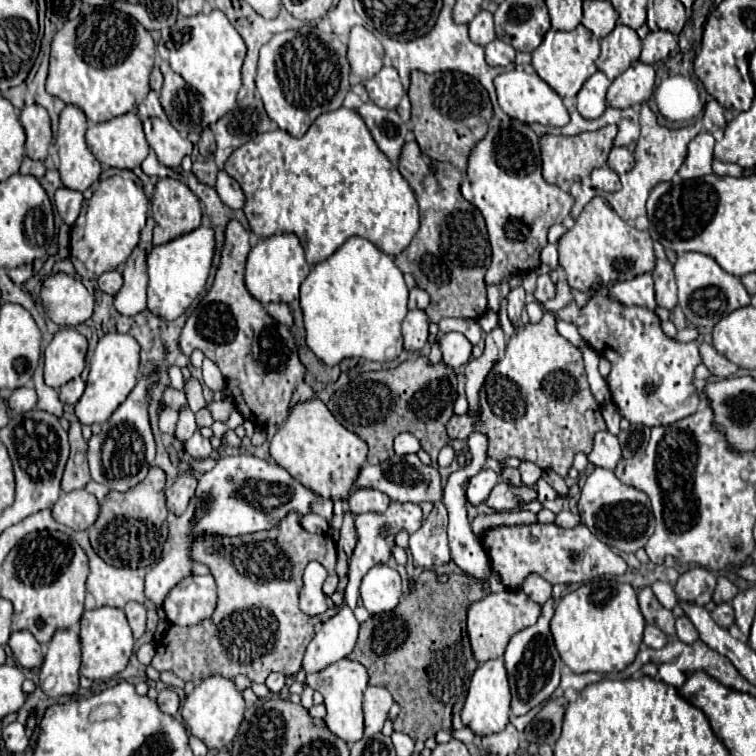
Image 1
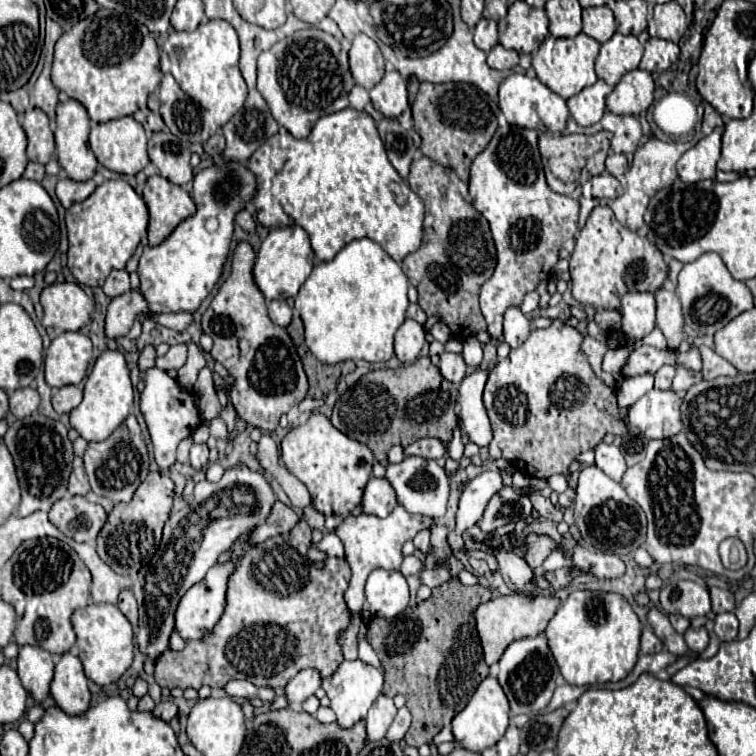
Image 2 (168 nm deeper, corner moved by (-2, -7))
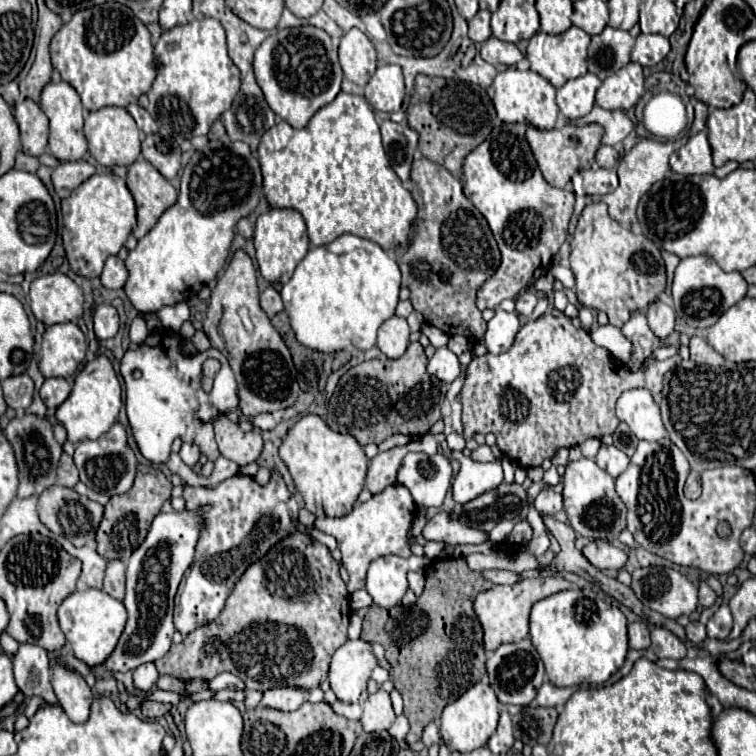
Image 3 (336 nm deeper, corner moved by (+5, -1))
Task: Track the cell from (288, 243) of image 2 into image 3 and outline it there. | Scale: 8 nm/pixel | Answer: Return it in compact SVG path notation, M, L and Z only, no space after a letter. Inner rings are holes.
M268 209L256 219L254 247L262 277L274 285L284 285L286 281L290 281L290 273L294 273L298 261L302 261L310 247L302 215L296 209Z

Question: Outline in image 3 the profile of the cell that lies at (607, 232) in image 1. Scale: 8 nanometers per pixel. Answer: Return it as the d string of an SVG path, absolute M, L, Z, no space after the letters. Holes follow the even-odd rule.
M590 203L584 207L570 245L572 245L570 265L576 277L576 293L580 305L604 311L610 319L610 325L614 327L622 327L632 317L632 313L646 311L648 305L654 303L666 289L666 269L658 247L648 237L634 235L628 227L614 221L608 215L604 203Z

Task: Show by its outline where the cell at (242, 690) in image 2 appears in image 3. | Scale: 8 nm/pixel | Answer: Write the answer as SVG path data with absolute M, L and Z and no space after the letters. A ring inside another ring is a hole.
M220 673L220 675L216 675L212 681L208 681L208 687L210 687L210 691L220 691L220 689L244 689L244 681L242 679L238 679L236 675L232 675L232 673Z

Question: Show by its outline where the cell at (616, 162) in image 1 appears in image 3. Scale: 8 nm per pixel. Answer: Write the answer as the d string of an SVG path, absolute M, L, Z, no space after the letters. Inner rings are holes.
M602 145L598 151L596 151L596 163L604 169L614 169L616 163L618 163L618 151L614 147L606 147Z

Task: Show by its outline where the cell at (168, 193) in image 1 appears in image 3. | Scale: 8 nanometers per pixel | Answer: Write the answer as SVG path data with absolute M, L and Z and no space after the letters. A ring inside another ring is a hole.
M138 159L138 161L134 161L134 163L128 167L126 185L128 185L128 189L130 189L130 193L132 193L134 201L136 201L137 225L132 234L136 239L140 239L140 237L144 237L144 235L156 225L156 221L160 219L160 215L162 215L170 205L174 205L178 193L176 193L176 189L170 185L170 181L166 181L146 159Z

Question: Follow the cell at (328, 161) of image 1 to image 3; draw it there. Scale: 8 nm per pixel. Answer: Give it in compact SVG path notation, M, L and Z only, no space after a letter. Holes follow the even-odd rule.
M340 91L336 95L336 99L332 103L328 103L326 107L322 107L312 119L310 119L310 125L304 127L304 129L292 129L286 121L278 121L272 129L268 129L260 141L260 147L258 147L258 159L260 159L260 167L262 167L262 175L264 175L264 195L268 199L268 203L272 207L292 207L296 211L302 213L304 221L306 221L306 227L308 227L308 237L310 237L310 243L312 245L326 245L330 241L334 241L336 237L340 237L342 233L352 233L352 235L358 235L358 237L364 237L364 239L370 239L374 243L378 243L384 251L394 251L398 245L406 245L408 243L408 233L410 233L410 225L416 217L416 205L414 205L414 199L410 195L410 191L402 185L402 181L398 179L398 175L392 171L390 167L390 161L384 153L384 147L382 147L382 137L380 137L380 127L374 119L374 111L370 109L368 101L360 95L352 95L352 93L344 93Z

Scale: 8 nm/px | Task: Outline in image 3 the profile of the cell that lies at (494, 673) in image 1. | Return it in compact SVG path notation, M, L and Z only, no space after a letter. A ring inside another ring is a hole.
M478 683L470 687L462 697L458 697L454 703L446 705L440 717L440 735L450 751L468 753L478 747L484 747L490 735L494 735L496 725L498 725L498 697L488 683Z

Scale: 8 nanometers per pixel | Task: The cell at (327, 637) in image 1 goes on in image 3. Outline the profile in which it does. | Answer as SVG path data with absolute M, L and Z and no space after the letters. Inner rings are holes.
M276 687L268 689L262 693L262 707L278 709L278 711L294 711L304 703L304 691L302 689L286 689L286 687Z

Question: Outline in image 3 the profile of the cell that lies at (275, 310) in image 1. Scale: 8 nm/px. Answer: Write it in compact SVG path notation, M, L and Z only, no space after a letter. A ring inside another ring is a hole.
M268 287L262 295L260 295L260 307L264 309L264 313L268 317L274 317L276 313L280 313L284 307L282 307L282 299L280 299L280 293L274 289L274 287Z

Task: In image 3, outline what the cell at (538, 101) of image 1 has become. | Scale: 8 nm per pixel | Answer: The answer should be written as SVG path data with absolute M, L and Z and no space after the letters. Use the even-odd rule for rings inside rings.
M508 67L506 71L496 75L492 89L494 89L492 103L496 107L498 117L504 123L526 123L528 121L536 129L552 129L554 127L556 117L558 117L558 105L554 101L556 89L538 73L534 73L530 69L520 71L516 67Z

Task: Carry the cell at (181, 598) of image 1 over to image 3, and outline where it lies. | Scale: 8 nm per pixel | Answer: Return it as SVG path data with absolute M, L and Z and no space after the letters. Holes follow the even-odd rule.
M270 471L270 481L266 485L256 483L256 479L248 475L234 475L214 489L186 487L184 501L188 511L200 513L204 519L194 561L174 605L174 625L182 635L188 635L220 615L234 583L246 567L262 559L276 543L296 531L300 505L298 497L288 491L284 479L276 471Z

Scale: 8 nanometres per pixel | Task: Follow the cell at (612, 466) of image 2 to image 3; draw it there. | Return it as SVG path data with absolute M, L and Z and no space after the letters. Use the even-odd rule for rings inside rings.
M602 445L600 451L598 451L598 455L596 455L596 461L598 461L598 465L600 465L602 469L606 469L612 477L622 475L622 473L626 471L628 463L630 463L630 459L626 457L626 453L622 453L620 449L616 449L614 445L610 445L610 447Z

